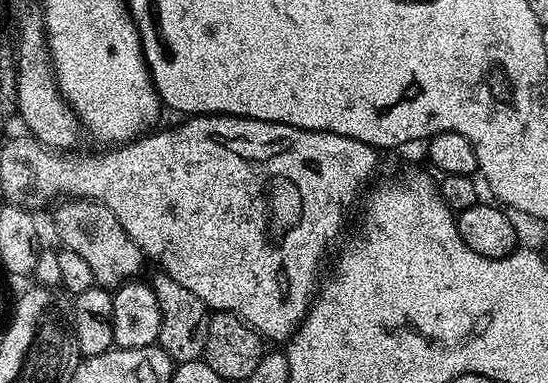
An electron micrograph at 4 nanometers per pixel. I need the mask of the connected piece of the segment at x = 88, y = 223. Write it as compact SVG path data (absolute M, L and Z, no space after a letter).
M68 198L57 203L55 208L56 236L61 240L59 243L74 250L74 254L89 263L97 285L114 288L140 274L142 264L146 262L143 252L104 204Z

